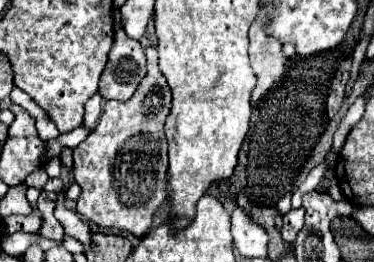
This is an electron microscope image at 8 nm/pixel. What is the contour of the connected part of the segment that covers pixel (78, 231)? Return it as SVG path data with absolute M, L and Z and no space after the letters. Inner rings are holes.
M59 194L59 202L55 206L55 218L63 224L65 234L77 238L83 246L89 246L89 242L91 242L91 238L89 238L89 224L75 210L65 208L63 194Z

